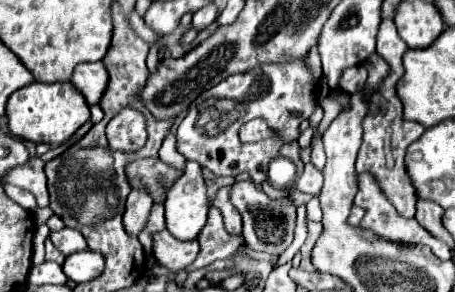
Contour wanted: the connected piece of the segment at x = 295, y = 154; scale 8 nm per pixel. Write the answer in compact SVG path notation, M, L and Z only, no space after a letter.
M288 144L288 146L284 146L282 152L280 152L280 156L292 160L292 162L296 164L296 168L298 168L298 176L302 174L304 164L302 164L302 160L300 160L300 148L298 148L298 144Z

